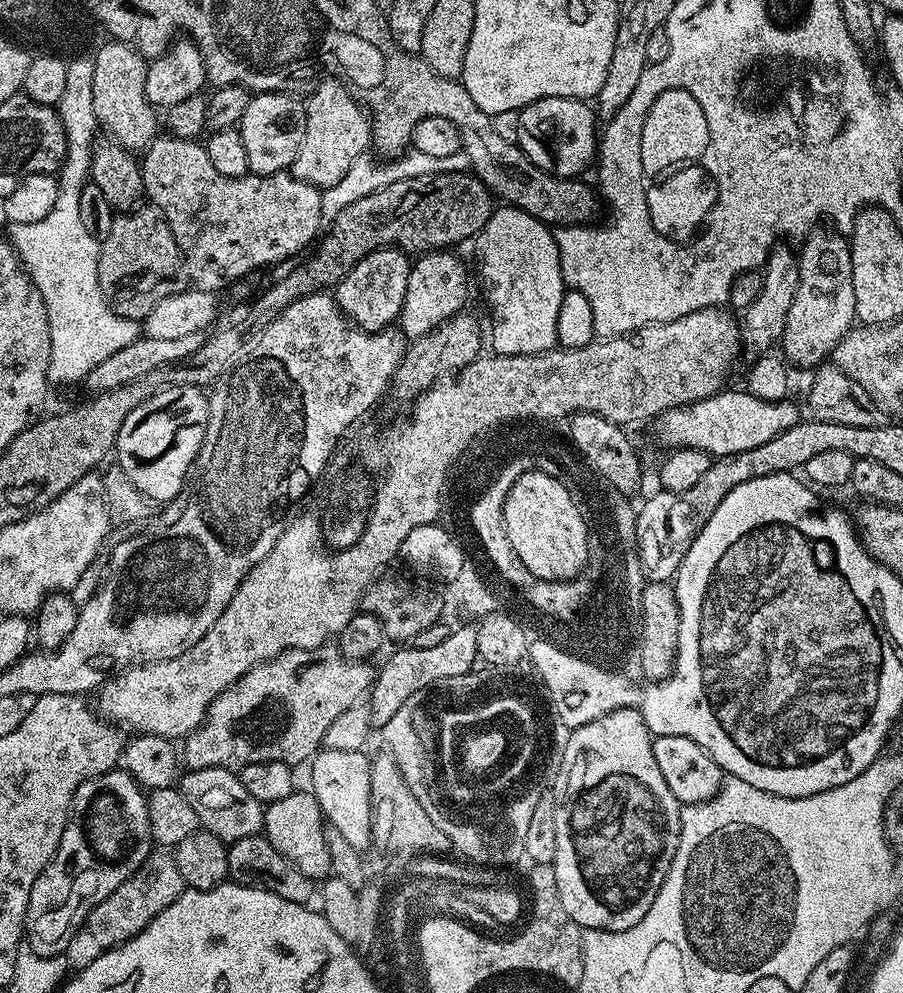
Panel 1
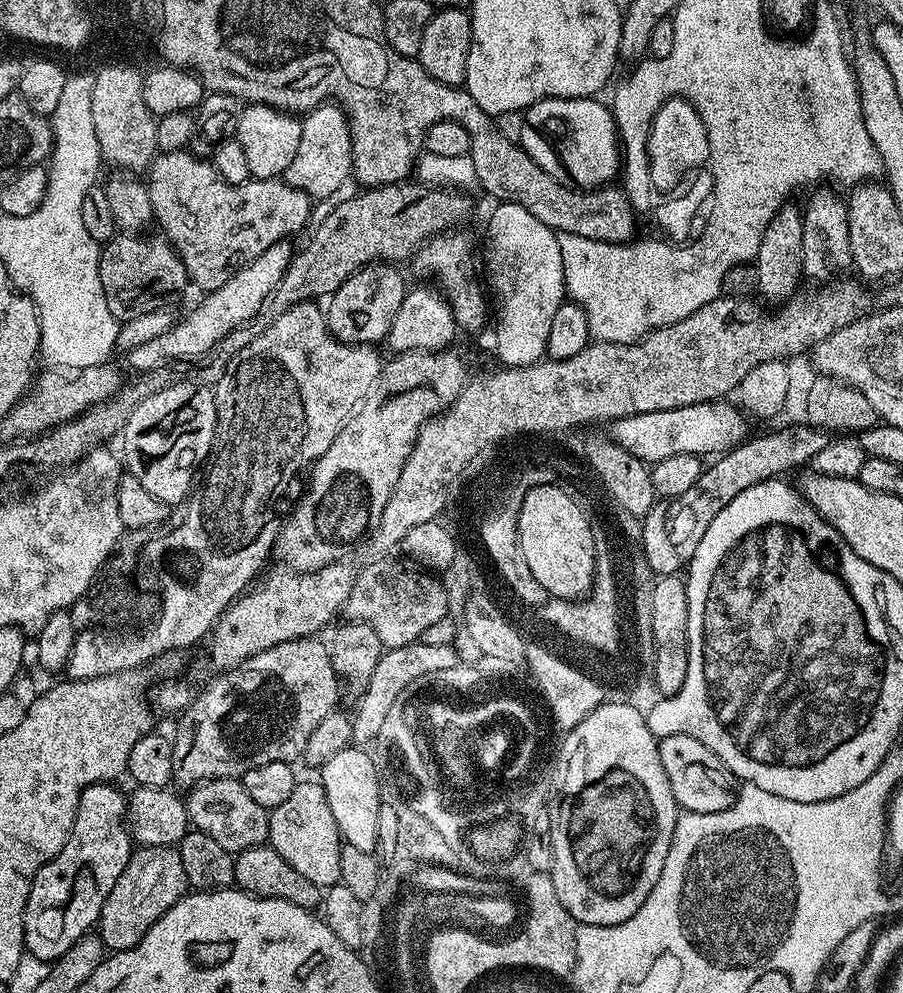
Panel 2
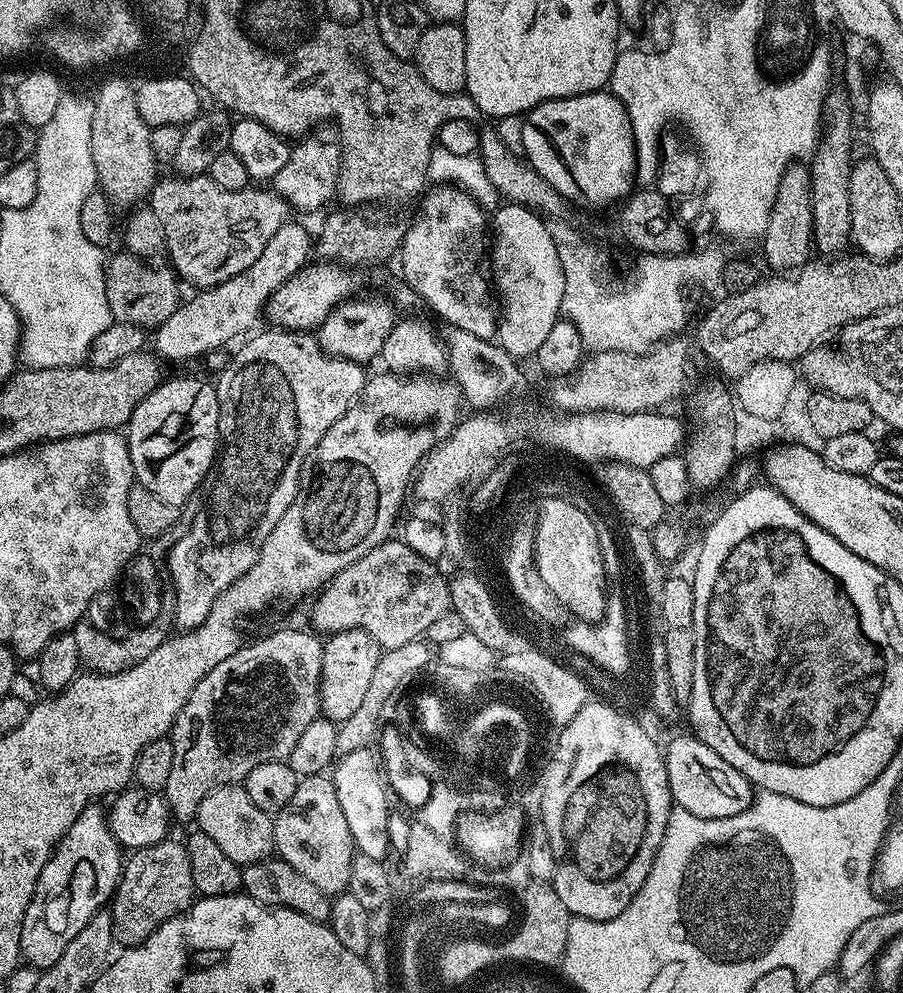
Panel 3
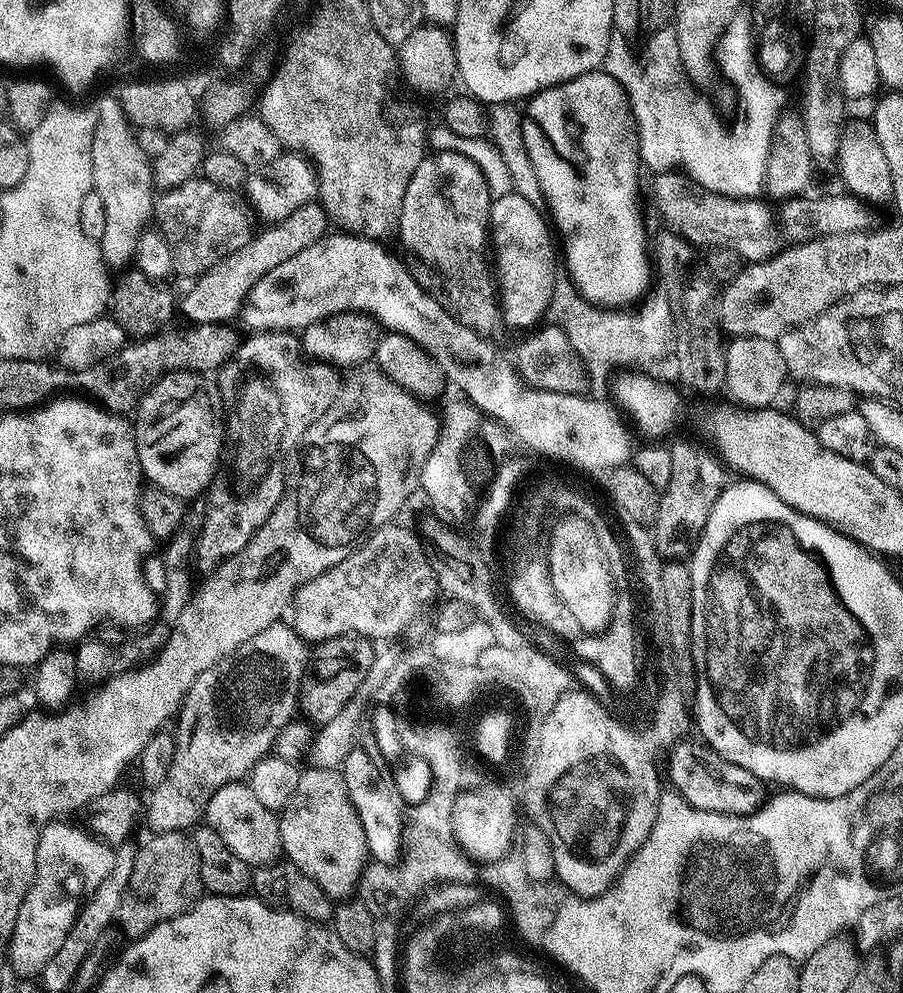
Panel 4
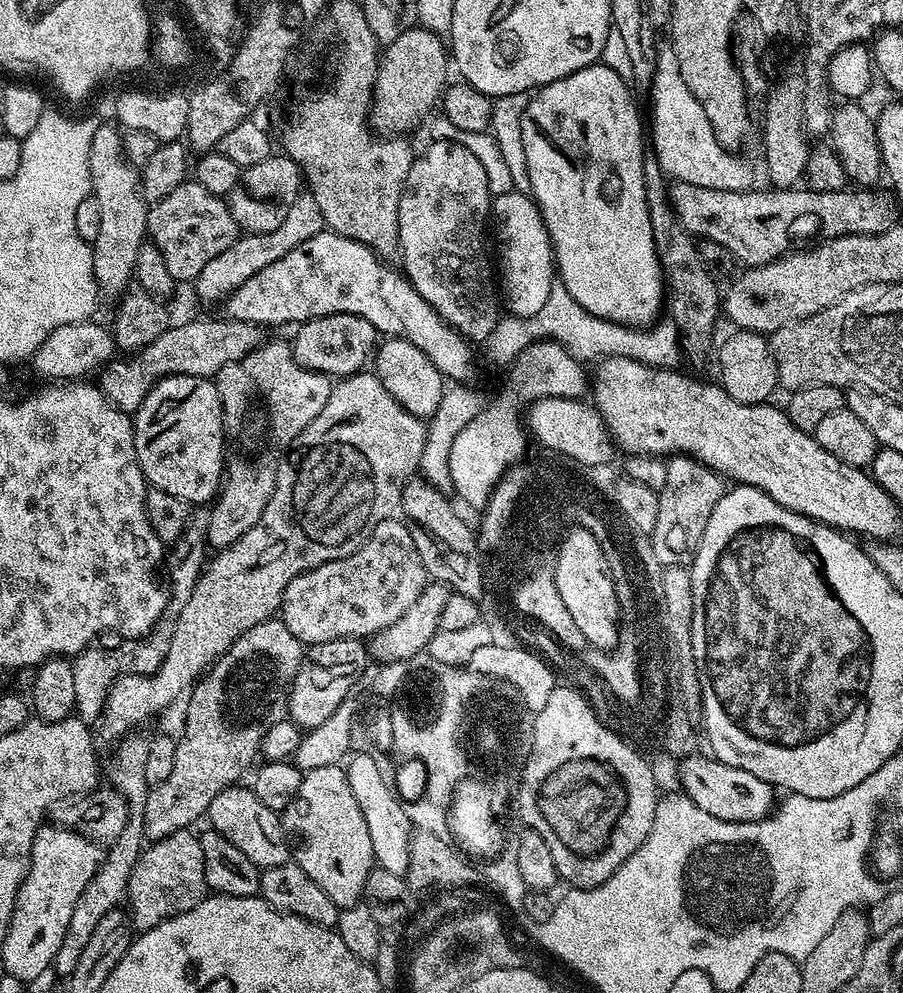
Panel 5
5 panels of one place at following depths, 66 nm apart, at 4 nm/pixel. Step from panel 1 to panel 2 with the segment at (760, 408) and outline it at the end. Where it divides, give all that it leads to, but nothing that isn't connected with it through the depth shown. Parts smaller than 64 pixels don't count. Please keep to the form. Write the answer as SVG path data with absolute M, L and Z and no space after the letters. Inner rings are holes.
M718 399L706 404L623 416L620 420L611 421L610 435L626 450L630 450L630 454L649 465L658 463L662 458L670 458L673 454L694 454L701 458L723 454L744 443L749 435L748 424L744 421L745 413L735 403L724 403L728 402Z

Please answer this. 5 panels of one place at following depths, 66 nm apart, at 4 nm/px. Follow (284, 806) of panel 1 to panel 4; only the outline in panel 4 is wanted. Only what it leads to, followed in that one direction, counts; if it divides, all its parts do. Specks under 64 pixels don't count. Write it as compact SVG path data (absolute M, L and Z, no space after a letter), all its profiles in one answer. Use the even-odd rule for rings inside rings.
M305 767L294 798L279 813L283 855L305 872L333 902L343 902L357 891L364 865L369 863L362 822L346 794L343 775L335 768Z

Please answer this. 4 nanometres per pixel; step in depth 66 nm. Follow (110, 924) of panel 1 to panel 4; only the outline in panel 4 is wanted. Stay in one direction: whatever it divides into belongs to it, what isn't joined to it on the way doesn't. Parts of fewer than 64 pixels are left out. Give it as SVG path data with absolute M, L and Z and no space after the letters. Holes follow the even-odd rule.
M158 832L137 847L130 882L124 891L118 913L118 926L128 938L145 936L154 926L191 910L201 899L204 883L191 835L184 832Z

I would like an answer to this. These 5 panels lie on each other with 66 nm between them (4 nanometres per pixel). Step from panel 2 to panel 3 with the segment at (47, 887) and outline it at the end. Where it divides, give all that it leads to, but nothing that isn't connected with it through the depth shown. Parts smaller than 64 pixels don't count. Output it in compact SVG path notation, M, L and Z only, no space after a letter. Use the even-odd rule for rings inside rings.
M93 802L74 818L70 830L55 845L36 883L30 906L22 918L20 955L31 967L43 970L54 966L62 950L101 906L109 903L122 875L122 849L108 828L106 812Z

